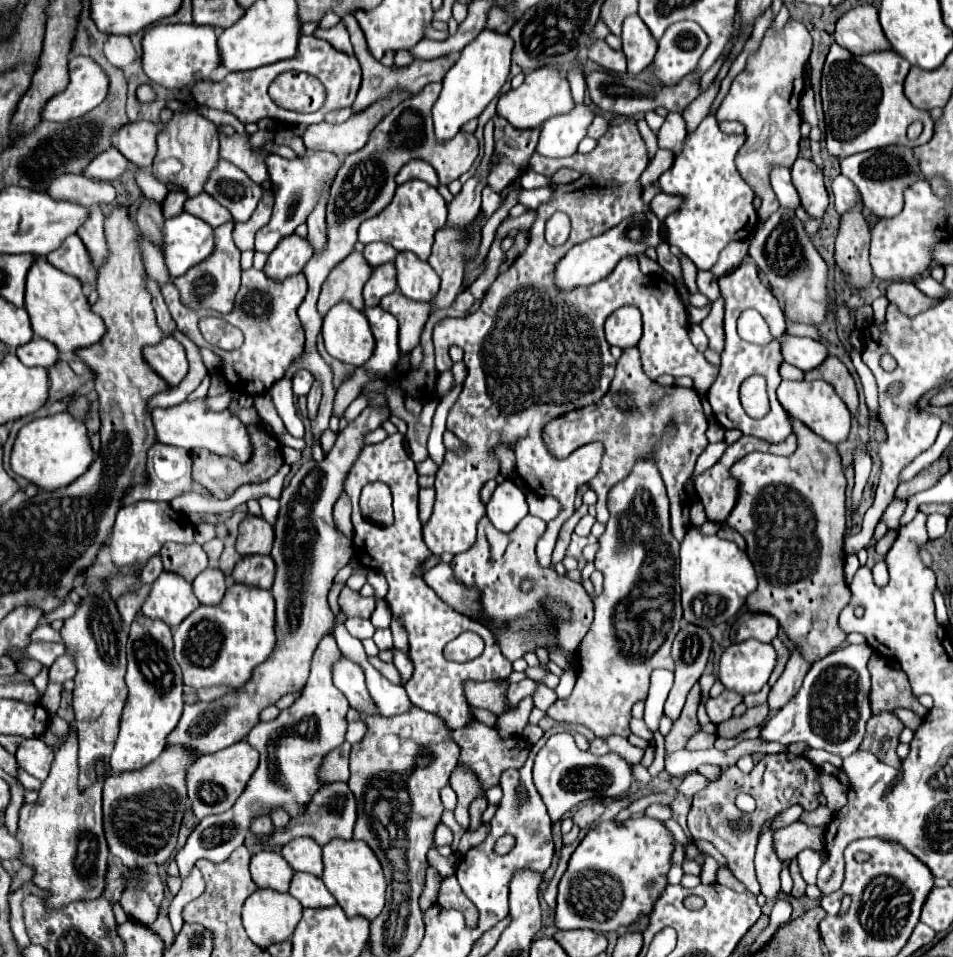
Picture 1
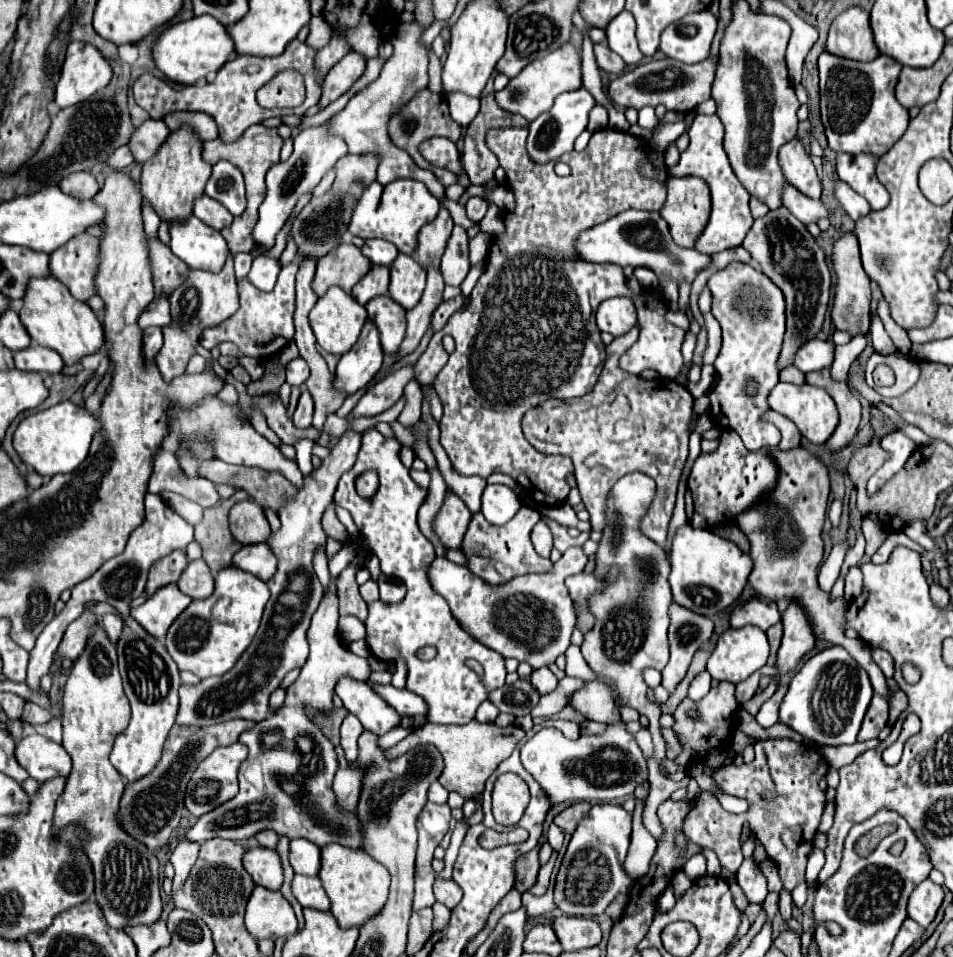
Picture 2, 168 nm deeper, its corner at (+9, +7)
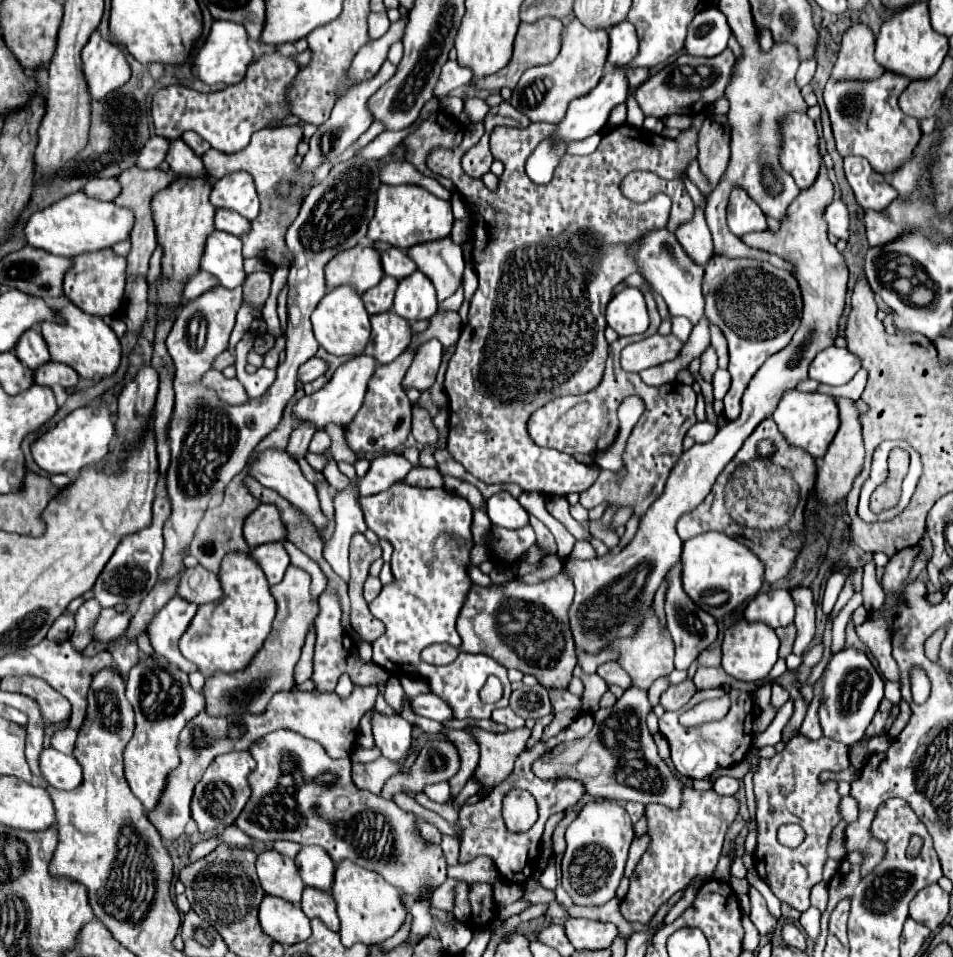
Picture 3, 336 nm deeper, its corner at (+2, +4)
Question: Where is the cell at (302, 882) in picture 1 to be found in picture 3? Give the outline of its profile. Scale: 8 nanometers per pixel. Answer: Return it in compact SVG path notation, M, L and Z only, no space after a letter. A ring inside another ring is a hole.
M304 888L302 894L302 912L308 918L320 918L330 930L338 930L340 920L336 914L336 902L330 892L322 892L318 888Z

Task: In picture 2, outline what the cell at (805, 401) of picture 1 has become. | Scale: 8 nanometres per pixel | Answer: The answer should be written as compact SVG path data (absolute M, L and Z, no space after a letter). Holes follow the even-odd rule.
M779 381L771 389L771 393L767 397L767 403L773 411L777 411L777 413L785 415L787 419L791 419L797 425L797 429L801 431L801 435L807 437L815 445L823 445L831 437L831 433L835 431L835 427L839 423L837 407L835 407L833 399L827 395L827 391L823 391L819 387L811 387L807 383L799 387L799 385L793 385L793 383Z

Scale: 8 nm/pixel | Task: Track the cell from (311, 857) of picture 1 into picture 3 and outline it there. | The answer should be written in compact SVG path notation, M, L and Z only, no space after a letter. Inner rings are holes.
M302 846L294 862L306 886L326 892L330 890L334 878L334 862L320 846Z

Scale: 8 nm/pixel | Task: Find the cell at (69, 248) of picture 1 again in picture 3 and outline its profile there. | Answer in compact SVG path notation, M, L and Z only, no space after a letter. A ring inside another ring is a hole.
M96 250L94 254L80 254L74 258L74 266L70 268L70 274L64 278L64 294L72 304L76 304L80 310L92 316L112 316L122 308L124 300L124 270L126 270L126 258L114 254L112 250Z

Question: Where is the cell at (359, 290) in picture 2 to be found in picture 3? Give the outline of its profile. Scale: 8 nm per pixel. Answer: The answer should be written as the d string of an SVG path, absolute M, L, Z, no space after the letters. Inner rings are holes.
M384 276L378 282L378 286L366 290L362 294L362 300L364 300L364 306L366 306L368 314L380 314L380 312L390 310L392 308L392 300L394 300L396 286L398 286L398 280L396 278Z

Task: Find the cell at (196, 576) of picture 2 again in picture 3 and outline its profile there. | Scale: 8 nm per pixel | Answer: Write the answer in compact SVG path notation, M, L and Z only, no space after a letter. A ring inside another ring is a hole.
M202 566L188 568L184 572L182 582L178 586L178 592L182 598L186 598L188 602L194 602L198 606L208 604L208 602L216 602L222 596L218 576Z

